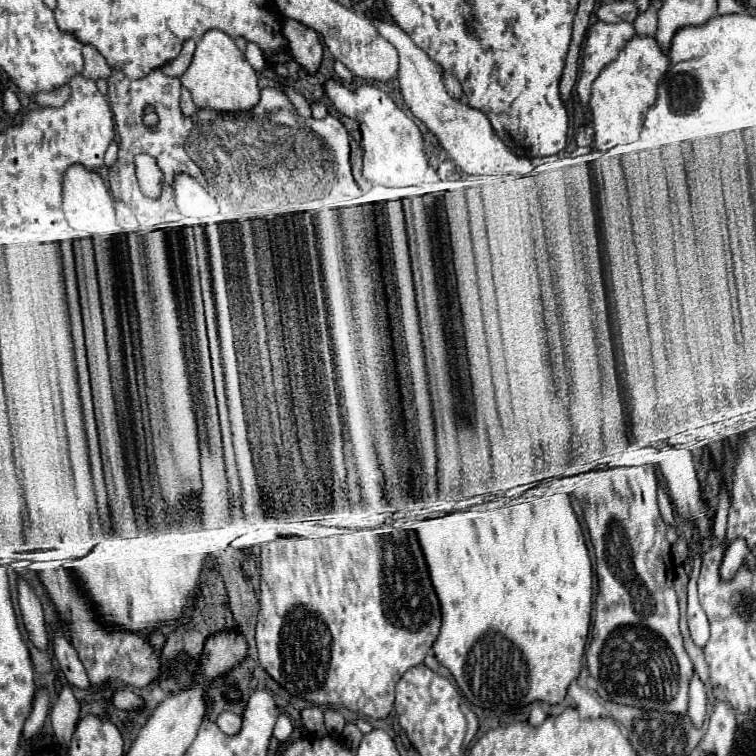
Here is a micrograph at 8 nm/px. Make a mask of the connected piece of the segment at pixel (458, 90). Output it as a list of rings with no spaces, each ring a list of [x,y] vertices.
[[[443,74],[443,82],[447,86],[447,92],[453,96],[453,98],[461,98],[463,96],[463,88],[459,84],[459,80],[453,76],[453,74]]]

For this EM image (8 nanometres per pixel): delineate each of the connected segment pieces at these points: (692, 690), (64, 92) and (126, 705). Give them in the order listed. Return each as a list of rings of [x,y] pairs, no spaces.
[[[693,676],[691,686],[689,686],[689,712],[687,716],[691,718],[693,726],[703,726],[705,716],[707,716],[707,694],[705,694],[705,686],[699,680],[699,676]]]
[[[61,86],[51,92],[41,92],[35,96],[35,102],[45,108],[45,106],[63,106],[69,98],[69,86]]]
[[[123,686],[123,688],[115,688],[113,690],[113,704],[119,710],[131,710],[131,708],[139,708],[141,706],[141,698],[135,696],[131,688]]]

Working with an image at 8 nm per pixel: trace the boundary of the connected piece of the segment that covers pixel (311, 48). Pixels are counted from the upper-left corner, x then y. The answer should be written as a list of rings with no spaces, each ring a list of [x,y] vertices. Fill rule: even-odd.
[[[289,18],[283,24],[283,32],[289,40],[289,50],[301,64],[301,68],[305,68],[307,72],[315,72],[323,58],[323,46],[317,32]]]

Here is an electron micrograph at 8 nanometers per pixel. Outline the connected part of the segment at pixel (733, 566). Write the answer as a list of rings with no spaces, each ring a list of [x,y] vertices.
[[[737,538],[731,544],[727,544],[727,548],[723,552],[723,558],[721,558],[719,574],[725,582],[729,582],[729,580],[735,578],[735,574],[741,566],[747,566],[749,570],[755,570],[755,556],[753,556],[751,548],[747,546],[747,542],[743,538]]]

